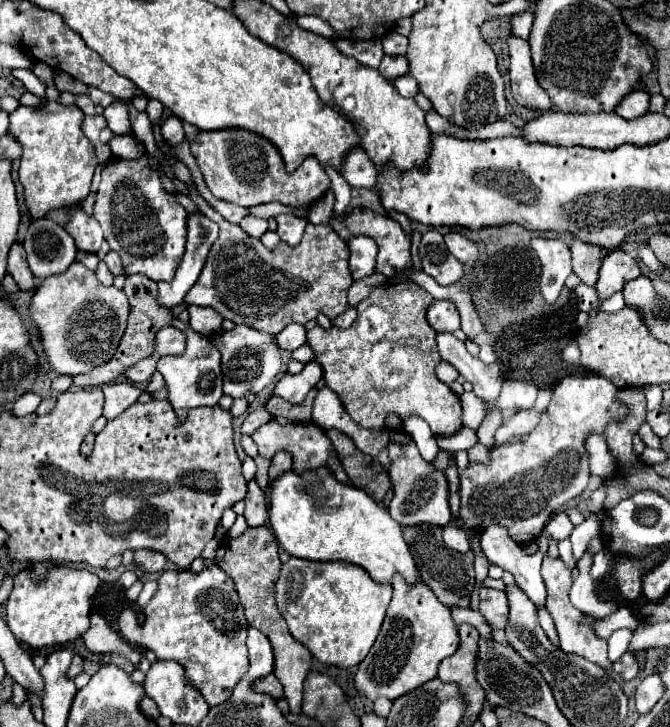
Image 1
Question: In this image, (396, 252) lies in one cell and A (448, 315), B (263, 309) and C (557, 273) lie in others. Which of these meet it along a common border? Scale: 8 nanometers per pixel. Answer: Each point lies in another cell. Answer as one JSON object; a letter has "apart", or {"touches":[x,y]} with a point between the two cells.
{"A":"apart","B":{"touches":[336,232]},"C":"apart"}

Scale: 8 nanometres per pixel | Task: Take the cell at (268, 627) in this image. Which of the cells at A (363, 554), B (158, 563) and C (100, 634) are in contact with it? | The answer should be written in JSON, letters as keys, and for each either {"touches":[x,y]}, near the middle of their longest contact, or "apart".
{"A":{"touches":[274,536]},"B":"apart","C":"apart"}

